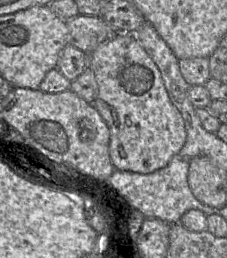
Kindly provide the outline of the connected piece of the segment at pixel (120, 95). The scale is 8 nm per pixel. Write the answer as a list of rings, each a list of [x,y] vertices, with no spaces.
[[[115,35],[87,55],[98,85],[93,105],[109,128],[109,155],[115,169],[149,174],[165,167],[180,152],[187,134],[155,62],[131,35]]]

